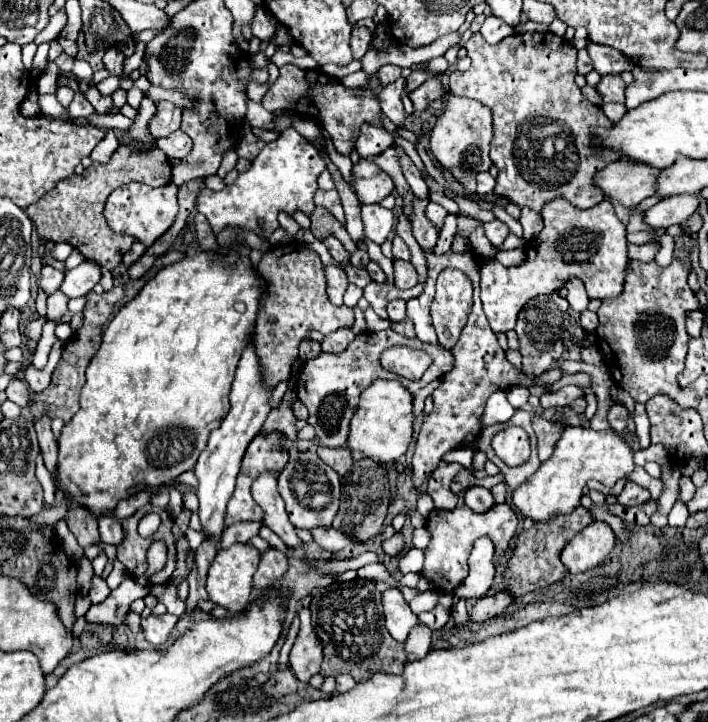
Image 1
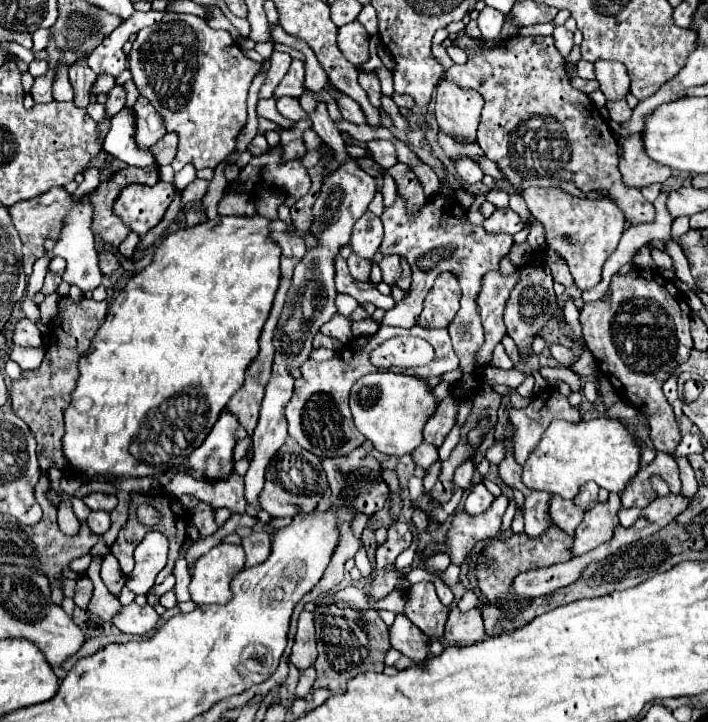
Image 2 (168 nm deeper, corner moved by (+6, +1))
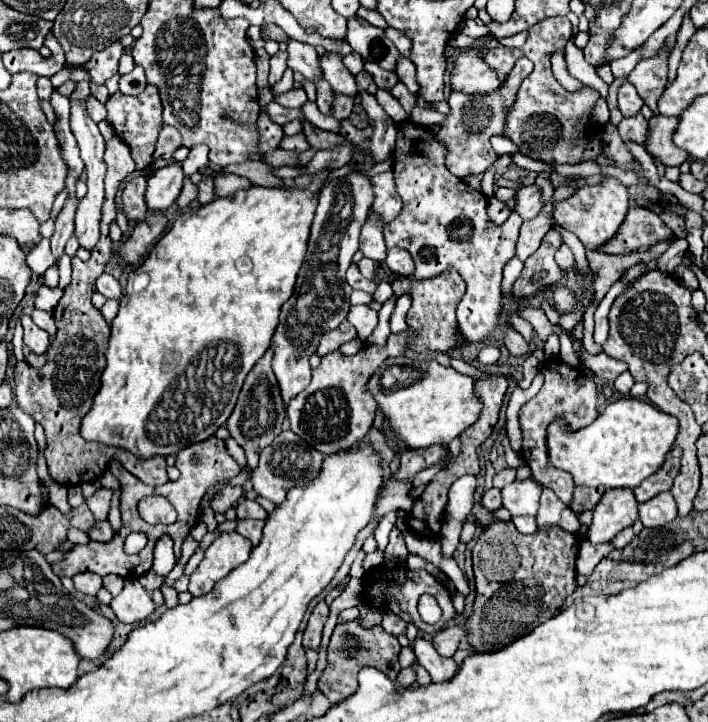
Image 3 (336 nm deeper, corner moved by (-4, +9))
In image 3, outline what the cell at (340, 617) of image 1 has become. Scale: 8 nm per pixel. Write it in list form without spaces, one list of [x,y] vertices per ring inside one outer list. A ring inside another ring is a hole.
[[[360,619],[338,623],[332,633],[330,645],[328,645],[328,667],[324,669],[324,673],[318,681],[318,691],[322,691],[332,703],[346,699],[348,695],[352,695],[356,691],[356,687],[358,687],[356,675],[362,667],[376,667],[376,669],[384,671],[390,679],[396,679],[396,675],[400,671],[398,651],[400,651],[398,639],[394,635],[386,633],[380,625],[366,629],[360,625]]]

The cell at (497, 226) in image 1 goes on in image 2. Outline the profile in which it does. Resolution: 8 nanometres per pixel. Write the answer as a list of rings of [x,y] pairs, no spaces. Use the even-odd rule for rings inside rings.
[[[510,207],[506,209],[496,209],[488,219],[484,219],[484,229],[488,229],[488,233],[518,233],[526,227],[526,221],[514,213]]]

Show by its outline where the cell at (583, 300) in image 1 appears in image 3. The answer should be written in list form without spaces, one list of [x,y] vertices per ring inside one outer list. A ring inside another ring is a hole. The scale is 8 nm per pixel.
[[[562,245],[562,247],[558,249],[558,253],[556,253],[556,263],[560,265],[562,271],[568,271],[568,269],[574,267],[574,255],[572,255],[572,251],[568,249],[568,245]]]

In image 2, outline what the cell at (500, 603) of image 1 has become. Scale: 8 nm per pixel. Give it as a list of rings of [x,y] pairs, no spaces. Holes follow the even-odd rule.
[[[458,607],[450,609],[448,621],[446,621],[446,631],[444,631],[444,643],[450,645],[474,645],[484,641],[484,625],[482,625],[482,615],[478,609],[470,609],[462,613]]]

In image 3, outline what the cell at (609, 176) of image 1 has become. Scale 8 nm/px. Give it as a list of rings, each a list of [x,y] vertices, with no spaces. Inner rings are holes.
[[[656,115],[648,121],[648,139],[644,143],[644,149],[656,163],[662,163],[666,167],[678,167],[688,159],[688,153],[678,149],[672,143],[672,133],[676,129],[678,117],[664,117]]]

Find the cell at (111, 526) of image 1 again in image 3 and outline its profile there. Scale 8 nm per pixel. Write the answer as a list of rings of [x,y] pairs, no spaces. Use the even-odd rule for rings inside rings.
[[[100,489],[100,491],[94,493],[90,499],[86,499],[86,503],[88,503],[90,511],[94,513],[96,521],[108,521],[110,501],[112,501],[112,491],[110,491],[110,489]]]

